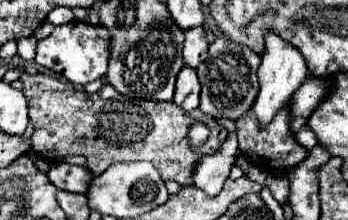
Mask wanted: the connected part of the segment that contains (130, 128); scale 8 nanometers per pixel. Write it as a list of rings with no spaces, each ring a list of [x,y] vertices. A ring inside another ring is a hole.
[[[21,73],[21,83],[23,83],[23,95],[27,97],[27,103],[29,103],[29,117],[35,125],[33,151],[43,155],[49,161],[61,161],[65,155],[83,155],[87,159],[87,165],[93,171],[93,175],[101,175],[109,165],[113,165],[117,161],[149,161],[159,169],[159,173],[165,181],[173,179],[181,185],[189,185],[197,161],[203,155],[215,153],[229,134],[224,127],[214,122],[207,123],[207,115],[201,109],[185,111],[185,109],[177,107],[175,103],[127,99],[127,95],[117,93],[113,89],[113,85],[109,85],[109,83],[105,83],[97,93],[91,93],[91,95],[81,89],[75,89],[75,87],[69,89],[69,85],[57,81],[51,75],[45,75],[45,73],[37,73],[37,75]],[[195,121],[203,121],[211,131],[208,140],[203,143],[201,149],[193,149],[187,139],[189,127]]]

